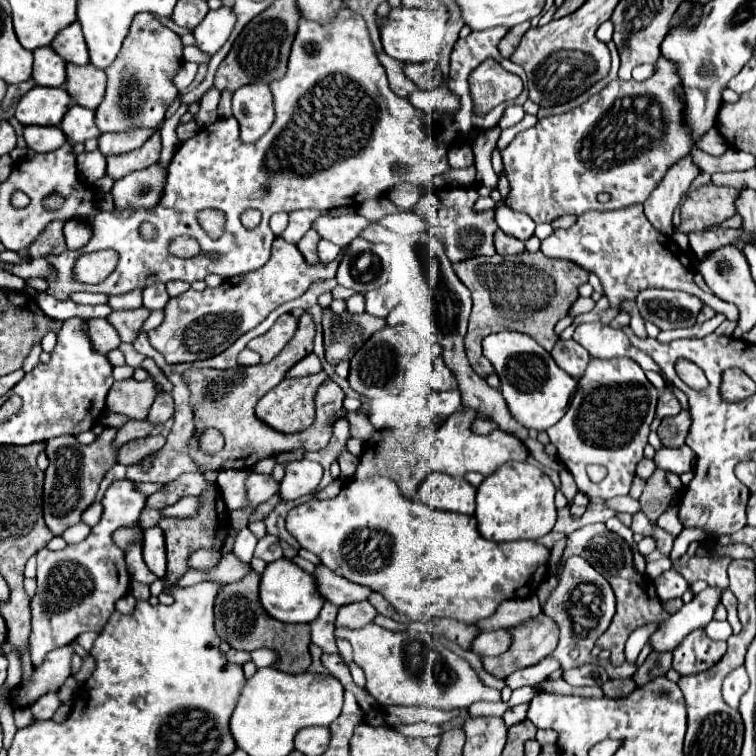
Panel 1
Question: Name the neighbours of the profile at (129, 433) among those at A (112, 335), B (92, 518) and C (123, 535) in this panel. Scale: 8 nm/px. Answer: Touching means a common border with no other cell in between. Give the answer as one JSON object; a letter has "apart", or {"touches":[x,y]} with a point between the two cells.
{"A":"apart","B":"apart","C":"apart"}

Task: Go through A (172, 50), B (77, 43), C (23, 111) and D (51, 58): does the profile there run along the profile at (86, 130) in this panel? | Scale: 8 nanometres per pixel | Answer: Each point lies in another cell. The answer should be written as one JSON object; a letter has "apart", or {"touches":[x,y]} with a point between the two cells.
{"A":{"touches":[95,122]},"B":"apart","C":{"touches":[64,114]},"D":"apart"}

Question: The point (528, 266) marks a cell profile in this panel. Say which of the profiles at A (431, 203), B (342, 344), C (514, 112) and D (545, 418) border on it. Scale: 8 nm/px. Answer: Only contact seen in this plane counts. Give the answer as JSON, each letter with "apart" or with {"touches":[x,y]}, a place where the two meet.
{"A":{"touches":[473,257]},"B":"apart","C":"apart","D":{"touches":[509,330]}}

